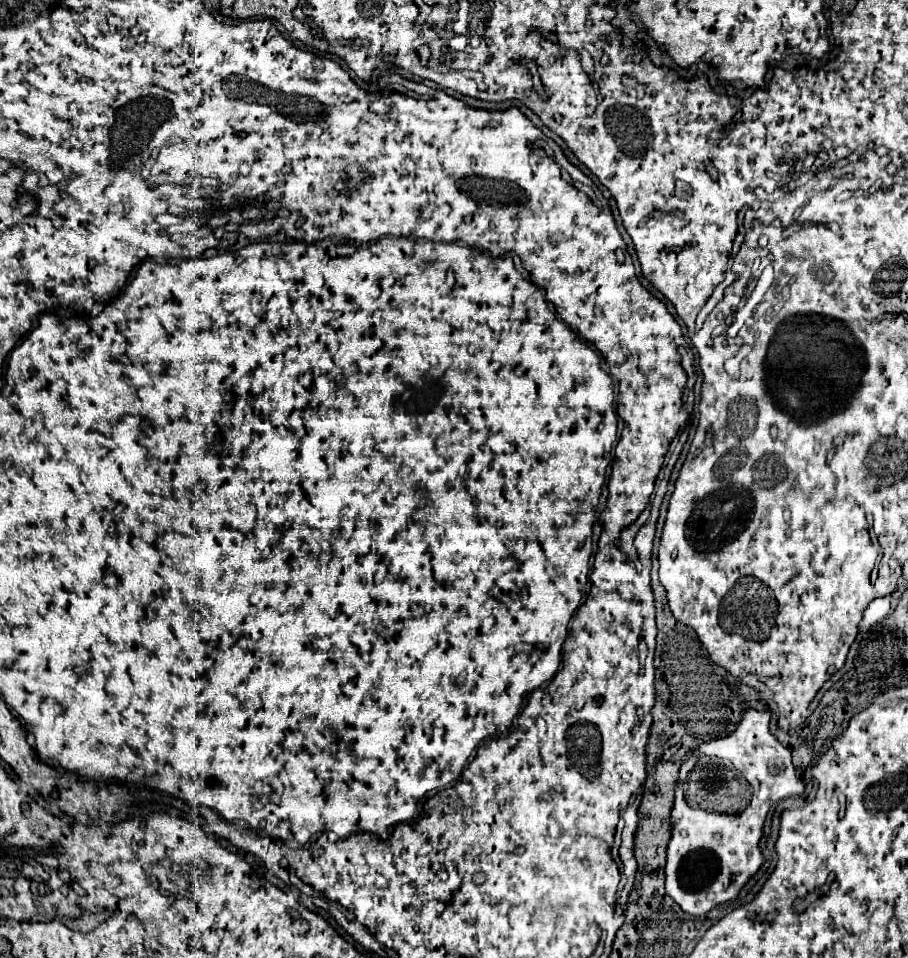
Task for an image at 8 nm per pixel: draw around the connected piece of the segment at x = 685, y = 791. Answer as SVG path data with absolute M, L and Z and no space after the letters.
M752 708L744 710L740 722L736 724L736 730L724 738L716 738L712 742L706 742L702 744L698 750L692 750L690 758L684 762L684 766L680 768L680 774L678 774L678 786L676 786L676 794L674 794L674 806L672 806L672 812L670 812L670 822L672 822L672 830L670 830L670 842L668 842L668 852L666 852L666 868L664 868L664 874L666 874L666 892L672 896L672 900L688 914L704 914L708 910L712 910L714 906L722 904L722 902L728 902L732 898L736 898L736 894L742 890L742 886L748 882L750 876L754 876L758 872L758 868L764 864L764 858L760 854L760 848L758 848L758 842L760 842L760 836L762 836L762 826L764 826L764 818L770 810L770 806L776 802L792 794L802 794L804 792L804 784L798 780L796 776L796 770L794 770L794 764L792 764L792 756L790 756L790 750L784 748L776 736L772 736L768 724L770 724L770 712L756 712Z

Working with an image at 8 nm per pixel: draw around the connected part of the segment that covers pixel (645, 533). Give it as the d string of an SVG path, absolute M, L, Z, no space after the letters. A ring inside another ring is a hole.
M656 514L654 518L648 518L646 524L636 532L634 536L634 552L644 554L644 558L650 558L650 548L652 548L652 538L654 538L654 524L656 524Z

